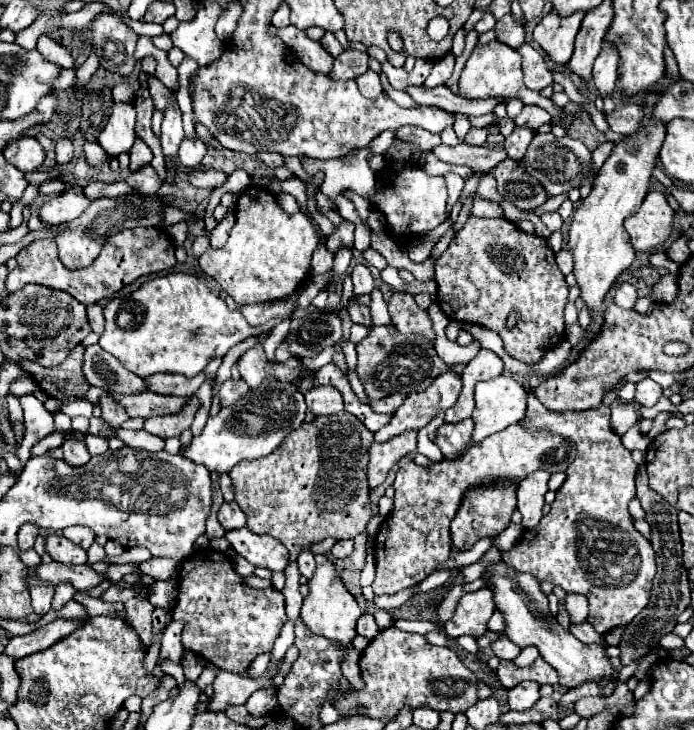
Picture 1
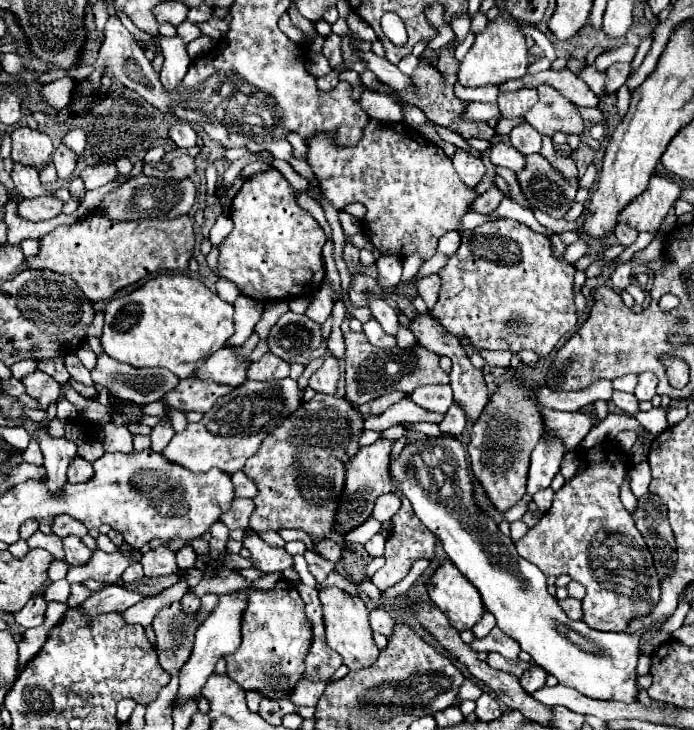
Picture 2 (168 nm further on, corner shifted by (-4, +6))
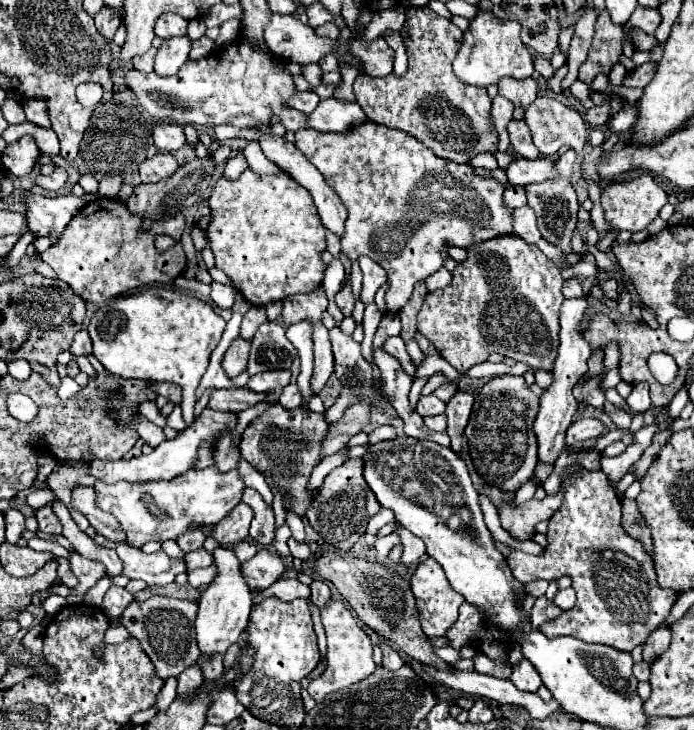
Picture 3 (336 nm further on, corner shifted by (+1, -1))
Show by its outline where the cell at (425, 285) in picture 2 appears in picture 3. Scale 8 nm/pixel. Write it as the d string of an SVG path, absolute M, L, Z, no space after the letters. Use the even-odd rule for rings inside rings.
M441 268L435 274L431 274L431 276L425 278L425 286L427 286L429 292L435 292L435 290L447 286L449 282L451 282L451 272L447 272L445 268Z

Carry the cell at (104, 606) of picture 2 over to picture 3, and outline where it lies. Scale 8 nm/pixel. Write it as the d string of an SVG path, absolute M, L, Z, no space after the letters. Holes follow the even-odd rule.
M151 596L145 602L133 600L124 610L121 622L151 658L155 674L167 680L169 676L179 676L183 670L187 670L187 666L195 664L195 658L199 658L199 648L195 646L195 614L197 604L191 600Z

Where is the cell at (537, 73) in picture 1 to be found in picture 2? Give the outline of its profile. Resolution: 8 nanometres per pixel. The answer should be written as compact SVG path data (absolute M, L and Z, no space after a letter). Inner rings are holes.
M540 85L538 95L540 95L538 105L532 107L524 115L524 119L540 135L552 137L558 131L562 131L564 135L584 135L586 133L586 123L582 115L578 113L578 107L572 101L564 99L550 85Z

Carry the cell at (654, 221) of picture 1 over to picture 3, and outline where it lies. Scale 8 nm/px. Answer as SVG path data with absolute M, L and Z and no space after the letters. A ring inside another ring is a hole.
M641 174L633 180L625 182L613 182L609 184L601 194L601 204L605 210L605 220L615 230L627 230L627 232L641 232L649 226L651 220L659 216L659 210L667 204L667 192L653 180L649 174Z

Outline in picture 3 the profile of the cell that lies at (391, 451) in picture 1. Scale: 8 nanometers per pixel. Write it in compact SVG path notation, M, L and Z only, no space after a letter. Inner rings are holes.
M349 458L343 466L335 468L325 476L323 486L317 492L315 506L307 510L307 518L313 530L329 544L339 550L349 550L367 530L367 522L375 516L381 508L373 490L363 478L363 458Z

